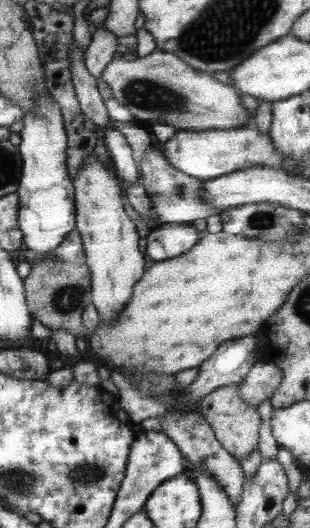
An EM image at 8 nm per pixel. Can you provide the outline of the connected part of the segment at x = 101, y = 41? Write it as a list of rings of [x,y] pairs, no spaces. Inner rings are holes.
[[[96,26],[83,55],[84,66],[90,75],[97,78],[102,74],[108,62],[116,55],[114,50],[117,40],[118,37],[108,32],[105,27]]]

